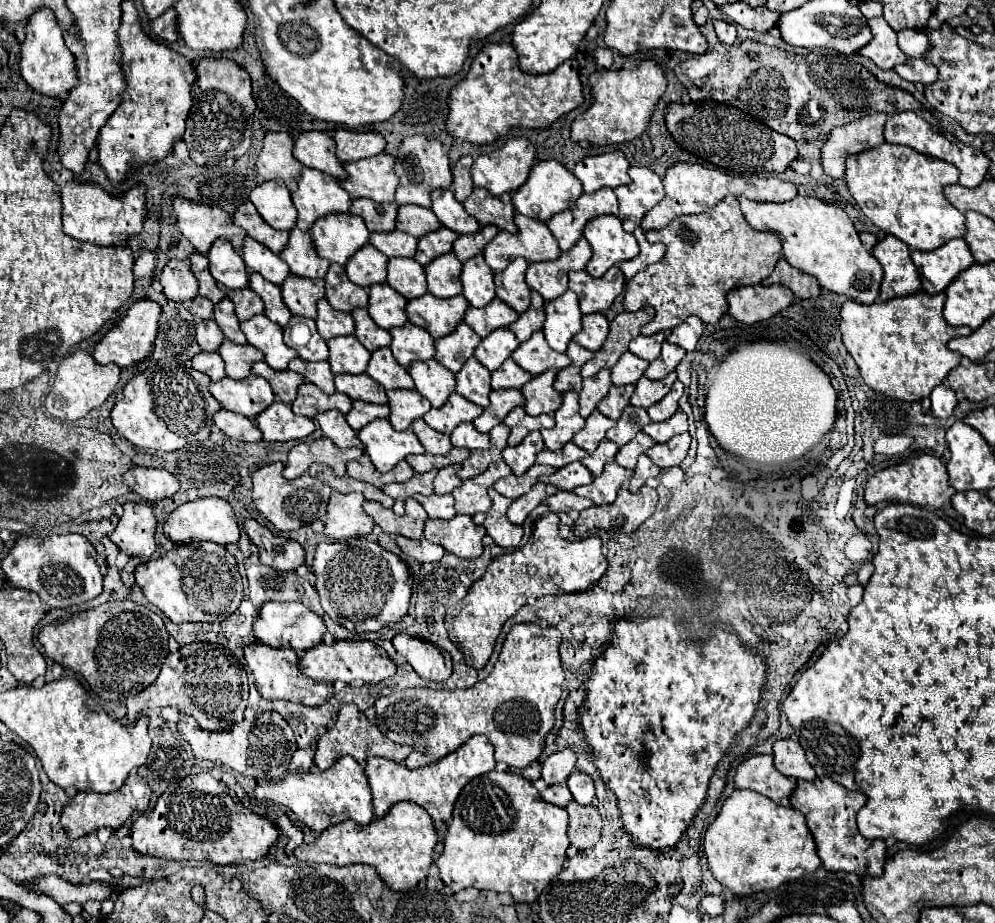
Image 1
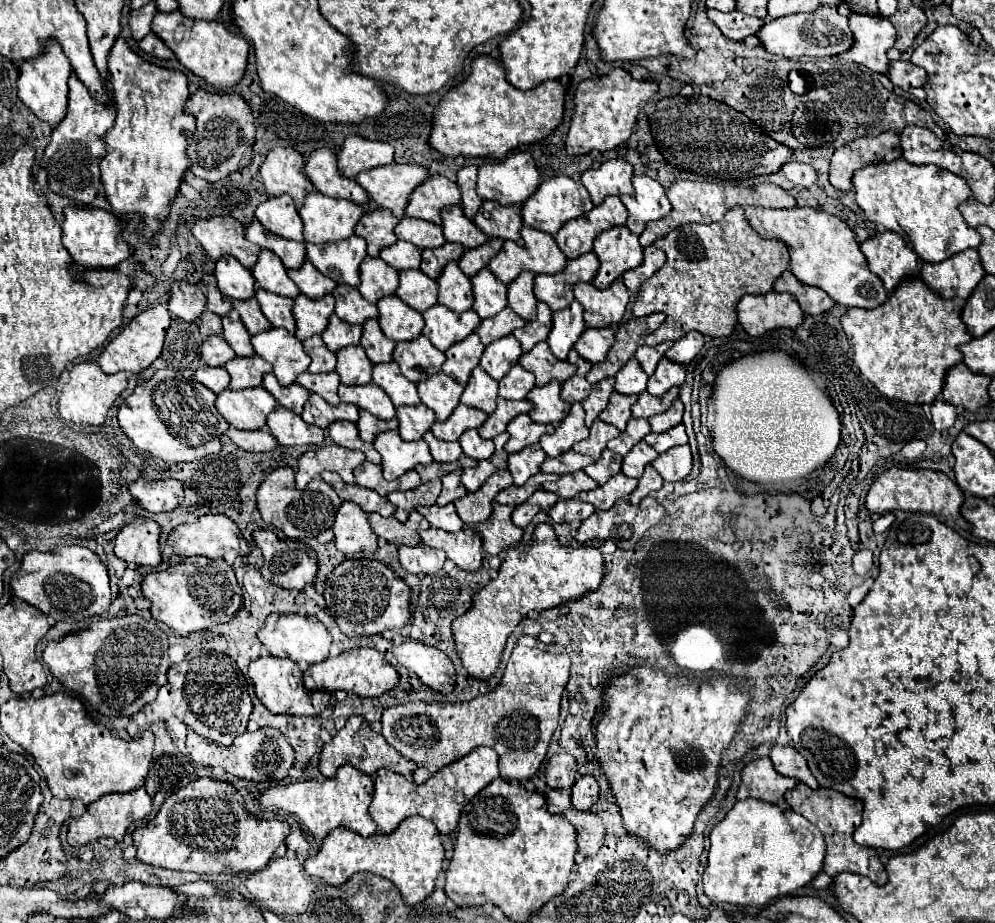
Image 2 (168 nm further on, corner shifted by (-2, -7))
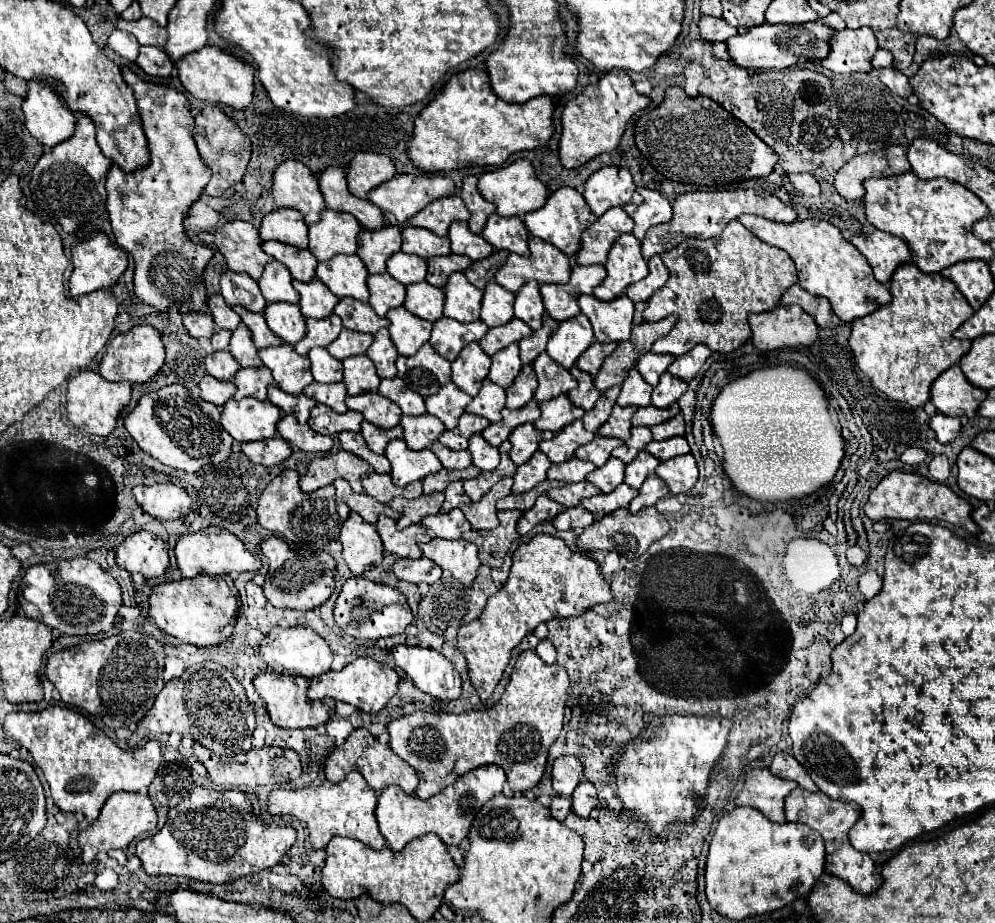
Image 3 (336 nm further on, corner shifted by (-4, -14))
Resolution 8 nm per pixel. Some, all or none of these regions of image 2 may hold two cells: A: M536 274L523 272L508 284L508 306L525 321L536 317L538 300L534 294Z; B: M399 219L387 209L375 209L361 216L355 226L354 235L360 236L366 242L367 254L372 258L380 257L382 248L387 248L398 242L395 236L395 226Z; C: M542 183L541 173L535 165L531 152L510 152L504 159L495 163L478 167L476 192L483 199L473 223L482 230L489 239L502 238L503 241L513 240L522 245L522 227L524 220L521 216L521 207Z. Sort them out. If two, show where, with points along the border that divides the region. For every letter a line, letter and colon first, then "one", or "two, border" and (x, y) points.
A: one
B: one
C: two, border (483, 201), (485, 199), (492, 199), (505, 205), (513, 203), (521, 205)

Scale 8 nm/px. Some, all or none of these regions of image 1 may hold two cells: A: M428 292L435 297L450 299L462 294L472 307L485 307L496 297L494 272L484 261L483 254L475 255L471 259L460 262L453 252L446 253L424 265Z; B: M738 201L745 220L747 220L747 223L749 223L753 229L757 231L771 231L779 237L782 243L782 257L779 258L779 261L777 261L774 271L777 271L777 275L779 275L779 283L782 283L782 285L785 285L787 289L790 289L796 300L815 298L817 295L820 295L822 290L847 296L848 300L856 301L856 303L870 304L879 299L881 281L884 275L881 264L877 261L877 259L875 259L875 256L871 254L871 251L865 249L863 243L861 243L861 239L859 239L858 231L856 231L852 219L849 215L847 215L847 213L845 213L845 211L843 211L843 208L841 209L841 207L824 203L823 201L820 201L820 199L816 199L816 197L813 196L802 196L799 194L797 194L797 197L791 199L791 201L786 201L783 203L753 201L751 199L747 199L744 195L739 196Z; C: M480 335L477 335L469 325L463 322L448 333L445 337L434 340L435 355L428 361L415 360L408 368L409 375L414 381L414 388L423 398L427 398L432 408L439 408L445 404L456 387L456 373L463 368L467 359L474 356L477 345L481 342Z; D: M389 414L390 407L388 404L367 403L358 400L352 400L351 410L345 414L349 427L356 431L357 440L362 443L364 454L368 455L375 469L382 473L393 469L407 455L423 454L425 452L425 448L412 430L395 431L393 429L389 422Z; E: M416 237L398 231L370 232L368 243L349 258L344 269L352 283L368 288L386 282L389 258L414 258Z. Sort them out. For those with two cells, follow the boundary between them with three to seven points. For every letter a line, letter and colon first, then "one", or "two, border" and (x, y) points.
A: two, border (462, 262), (459, 278), (462, 293)
B: two, border (782, 255), (792, 266), (812, 275), (822, 289)
C: two, border (433, 358), (444, 365), (455, 373)
D: two, border (387, 418), (375, 418), (356, 431)
E: two, border (368, 243), (372, 244), (388, 258)

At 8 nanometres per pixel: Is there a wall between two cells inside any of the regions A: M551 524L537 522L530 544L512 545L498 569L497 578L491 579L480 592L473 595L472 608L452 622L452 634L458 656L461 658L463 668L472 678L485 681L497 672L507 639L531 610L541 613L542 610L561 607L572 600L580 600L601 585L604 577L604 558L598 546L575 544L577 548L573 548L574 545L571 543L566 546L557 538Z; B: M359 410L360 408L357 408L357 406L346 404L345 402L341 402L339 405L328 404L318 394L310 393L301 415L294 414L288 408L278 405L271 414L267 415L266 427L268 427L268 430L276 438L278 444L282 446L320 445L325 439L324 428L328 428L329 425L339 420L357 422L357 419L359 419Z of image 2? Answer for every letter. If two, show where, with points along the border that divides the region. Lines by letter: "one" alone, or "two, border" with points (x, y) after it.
A: one
B: two, border (301, 415), (307, 423), (318, 425), (322, 429)

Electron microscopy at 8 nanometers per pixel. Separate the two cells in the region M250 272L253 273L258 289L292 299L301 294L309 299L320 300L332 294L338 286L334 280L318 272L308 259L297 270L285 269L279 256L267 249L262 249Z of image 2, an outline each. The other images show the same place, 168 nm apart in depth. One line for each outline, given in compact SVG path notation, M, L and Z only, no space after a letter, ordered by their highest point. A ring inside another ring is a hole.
M262 249L257 263L250 272L253 273L258 289L292 299L300 294L295 282L288 276L288 269L284 268L279 256L271 250Z
M308 259L305 260L301 268L288 269L288 276L295 282L301 295L313 300L320 300L325 295L332 294L333 289L338 286L334 280L318 272Z

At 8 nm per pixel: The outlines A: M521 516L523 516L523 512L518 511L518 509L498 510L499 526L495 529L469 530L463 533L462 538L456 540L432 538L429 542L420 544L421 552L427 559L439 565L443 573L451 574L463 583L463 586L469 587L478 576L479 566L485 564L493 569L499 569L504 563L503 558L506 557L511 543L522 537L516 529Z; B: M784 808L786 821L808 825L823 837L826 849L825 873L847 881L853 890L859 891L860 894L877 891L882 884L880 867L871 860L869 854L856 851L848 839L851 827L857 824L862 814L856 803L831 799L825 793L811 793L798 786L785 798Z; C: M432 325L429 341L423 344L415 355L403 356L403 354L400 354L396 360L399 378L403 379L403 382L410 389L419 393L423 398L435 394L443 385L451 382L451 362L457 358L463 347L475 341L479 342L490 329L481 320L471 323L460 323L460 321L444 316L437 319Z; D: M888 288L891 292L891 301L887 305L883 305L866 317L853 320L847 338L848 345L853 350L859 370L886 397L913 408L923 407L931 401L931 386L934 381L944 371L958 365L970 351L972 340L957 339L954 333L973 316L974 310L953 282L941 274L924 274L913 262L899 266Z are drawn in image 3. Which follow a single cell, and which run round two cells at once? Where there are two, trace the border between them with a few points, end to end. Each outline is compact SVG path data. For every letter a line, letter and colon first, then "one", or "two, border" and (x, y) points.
A: two, border (462, 538), (469, 540), (477, 548), (477, 555), (482, 563)
B: one
C: two, border (428, 341), (436, 352), (450, 362)
D: one

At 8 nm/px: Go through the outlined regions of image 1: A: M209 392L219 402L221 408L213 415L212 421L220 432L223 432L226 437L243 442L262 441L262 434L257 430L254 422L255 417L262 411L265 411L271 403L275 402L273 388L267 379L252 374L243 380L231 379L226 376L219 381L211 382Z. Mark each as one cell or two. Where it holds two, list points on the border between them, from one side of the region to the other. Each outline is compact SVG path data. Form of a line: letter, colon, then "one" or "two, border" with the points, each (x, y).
A: two, border (221, 408), (239, 412), (253, 420)

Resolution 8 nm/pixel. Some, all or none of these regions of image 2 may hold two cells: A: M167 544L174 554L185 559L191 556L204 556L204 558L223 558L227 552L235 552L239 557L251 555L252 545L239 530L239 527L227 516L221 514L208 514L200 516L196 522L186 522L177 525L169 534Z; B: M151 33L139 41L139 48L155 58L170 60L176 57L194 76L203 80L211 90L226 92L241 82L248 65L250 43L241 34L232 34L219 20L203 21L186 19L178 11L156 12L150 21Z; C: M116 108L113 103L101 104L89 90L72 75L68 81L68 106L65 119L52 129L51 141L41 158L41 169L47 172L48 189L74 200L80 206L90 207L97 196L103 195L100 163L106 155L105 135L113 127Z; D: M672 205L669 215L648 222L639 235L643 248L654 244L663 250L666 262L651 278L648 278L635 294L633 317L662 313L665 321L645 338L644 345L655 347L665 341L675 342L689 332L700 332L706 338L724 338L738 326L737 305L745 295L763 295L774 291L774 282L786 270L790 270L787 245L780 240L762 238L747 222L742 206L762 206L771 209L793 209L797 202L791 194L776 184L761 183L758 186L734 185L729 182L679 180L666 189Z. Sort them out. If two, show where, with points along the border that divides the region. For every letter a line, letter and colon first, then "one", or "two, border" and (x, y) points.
A: one
B: two, border (151, 33), (156, 35), (172, 51), (174, 56)
C: one
D: two, border (741, 207), (731, 207), (716, 222), (690, 222), (675, 227), (654, 243)

